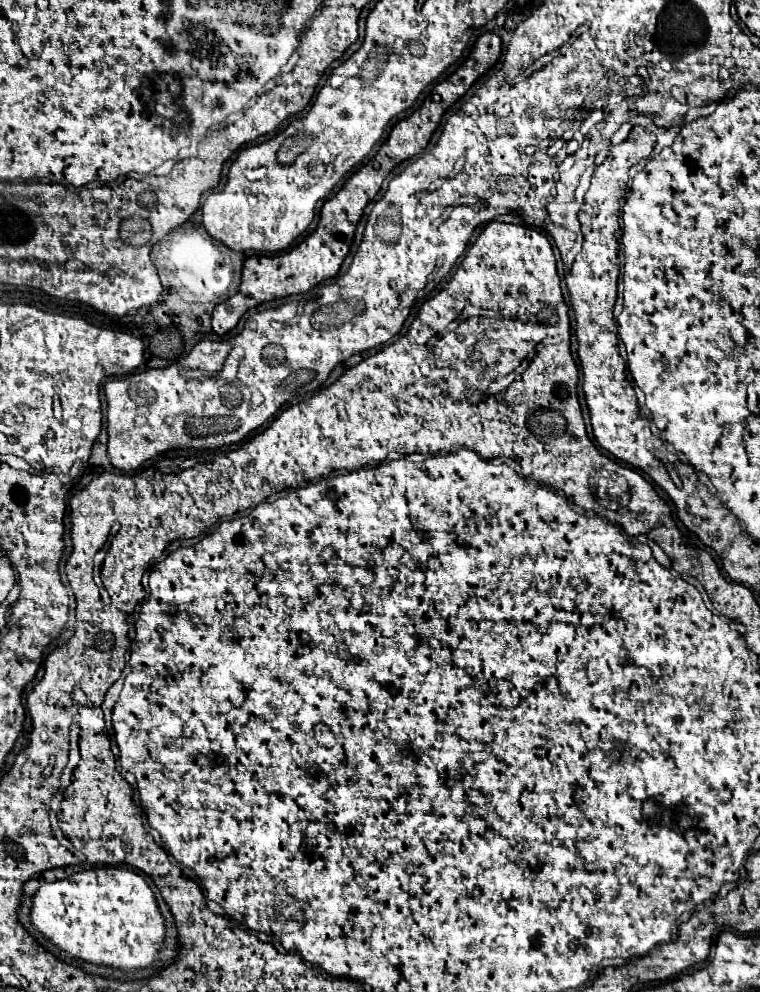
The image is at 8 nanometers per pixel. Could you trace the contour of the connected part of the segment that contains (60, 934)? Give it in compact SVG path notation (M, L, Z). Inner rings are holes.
M94 867L60 881L42 883L40 889L32 895L30 921L42 937L46 937L60 951L64 951L70 959L110 967L124 973L152 967L158 953L162 951L162 939L166 935L164 917L158 909L150 885L140 873L120 867Z

